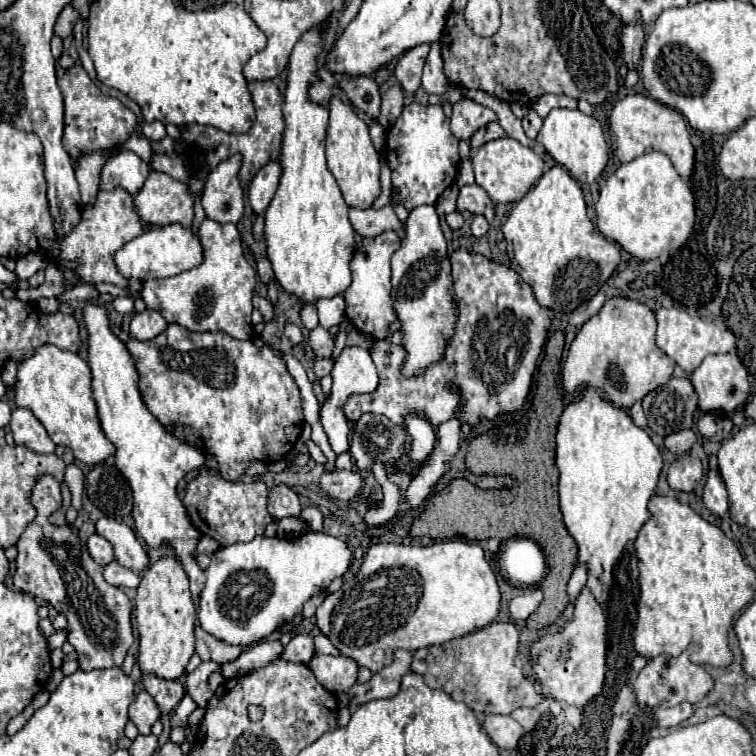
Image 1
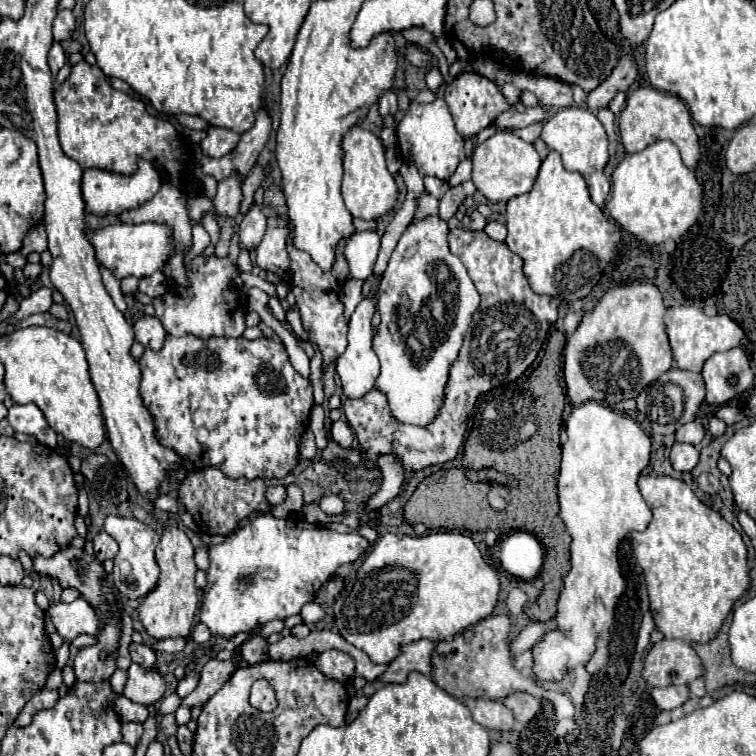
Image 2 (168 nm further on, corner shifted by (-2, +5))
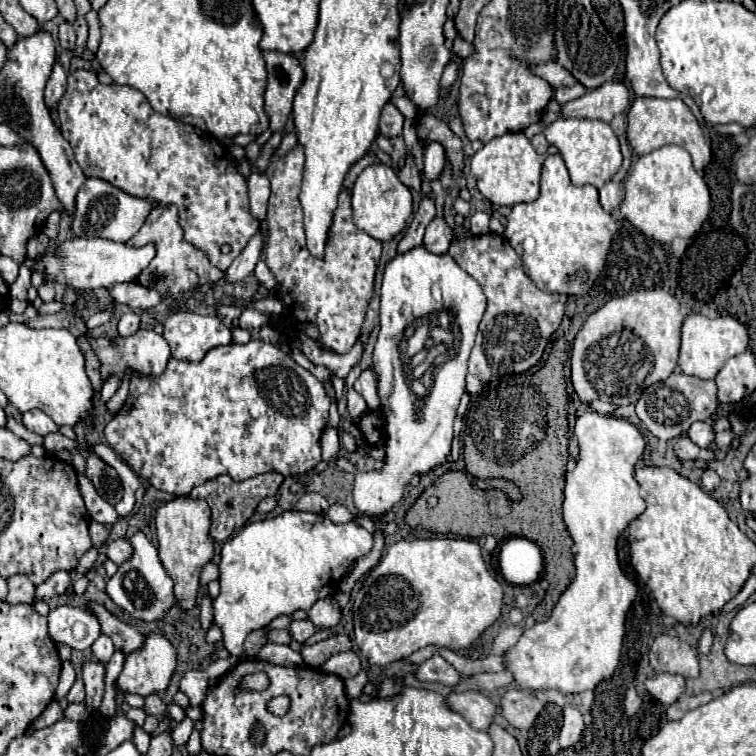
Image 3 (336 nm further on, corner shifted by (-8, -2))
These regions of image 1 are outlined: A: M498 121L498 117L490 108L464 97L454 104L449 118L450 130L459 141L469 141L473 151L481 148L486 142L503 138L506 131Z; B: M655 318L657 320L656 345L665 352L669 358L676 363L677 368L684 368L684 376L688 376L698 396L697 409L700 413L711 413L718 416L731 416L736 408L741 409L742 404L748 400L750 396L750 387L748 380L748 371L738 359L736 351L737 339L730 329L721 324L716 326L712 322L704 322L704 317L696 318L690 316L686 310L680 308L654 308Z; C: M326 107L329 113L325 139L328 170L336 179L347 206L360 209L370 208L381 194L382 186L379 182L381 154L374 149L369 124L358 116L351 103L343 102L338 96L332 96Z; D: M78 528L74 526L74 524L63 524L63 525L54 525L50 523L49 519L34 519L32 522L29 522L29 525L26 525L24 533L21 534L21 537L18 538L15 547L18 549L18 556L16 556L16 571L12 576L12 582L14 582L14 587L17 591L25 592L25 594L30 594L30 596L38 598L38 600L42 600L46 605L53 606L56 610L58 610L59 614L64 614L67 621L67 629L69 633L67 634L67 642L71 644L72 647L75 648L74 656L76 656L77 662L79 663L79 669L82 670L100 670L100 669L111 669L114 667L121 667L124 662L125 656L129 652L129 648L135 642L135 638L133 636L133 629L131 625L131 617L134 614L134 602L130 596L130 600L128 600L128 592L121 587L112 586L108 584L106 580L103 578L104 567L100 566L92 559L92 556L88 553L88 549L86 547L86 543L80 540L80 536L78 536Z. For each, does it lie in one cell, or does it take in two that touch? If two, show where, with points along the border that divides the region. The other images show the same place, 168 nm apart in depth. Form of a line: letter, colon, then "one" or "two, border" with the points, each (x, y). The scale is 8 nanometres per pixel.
A: two, border (496, 121), (490, 121), (482, 125), (469, 140)
B: two, border (734, 351), (708, 355), (687, 375)
C: one
D: one

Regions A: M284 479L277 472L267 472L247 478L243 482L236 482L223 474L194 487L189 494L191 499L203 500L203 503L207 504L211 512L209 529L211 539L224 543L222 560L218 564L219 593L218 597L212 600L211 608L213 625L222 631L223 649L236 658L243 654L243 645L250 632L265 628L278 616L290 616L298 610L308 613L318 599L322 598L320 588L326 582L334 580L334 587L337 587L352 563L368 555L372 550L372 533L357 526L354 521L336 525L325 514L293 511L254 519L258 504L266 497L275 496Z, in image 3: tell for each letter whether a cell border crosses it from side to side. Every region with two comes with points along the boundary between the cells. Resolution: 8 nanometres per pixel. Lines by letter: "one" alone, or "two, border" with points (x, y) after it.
A: two, border (254, 519), (246, 523), (225, 543)

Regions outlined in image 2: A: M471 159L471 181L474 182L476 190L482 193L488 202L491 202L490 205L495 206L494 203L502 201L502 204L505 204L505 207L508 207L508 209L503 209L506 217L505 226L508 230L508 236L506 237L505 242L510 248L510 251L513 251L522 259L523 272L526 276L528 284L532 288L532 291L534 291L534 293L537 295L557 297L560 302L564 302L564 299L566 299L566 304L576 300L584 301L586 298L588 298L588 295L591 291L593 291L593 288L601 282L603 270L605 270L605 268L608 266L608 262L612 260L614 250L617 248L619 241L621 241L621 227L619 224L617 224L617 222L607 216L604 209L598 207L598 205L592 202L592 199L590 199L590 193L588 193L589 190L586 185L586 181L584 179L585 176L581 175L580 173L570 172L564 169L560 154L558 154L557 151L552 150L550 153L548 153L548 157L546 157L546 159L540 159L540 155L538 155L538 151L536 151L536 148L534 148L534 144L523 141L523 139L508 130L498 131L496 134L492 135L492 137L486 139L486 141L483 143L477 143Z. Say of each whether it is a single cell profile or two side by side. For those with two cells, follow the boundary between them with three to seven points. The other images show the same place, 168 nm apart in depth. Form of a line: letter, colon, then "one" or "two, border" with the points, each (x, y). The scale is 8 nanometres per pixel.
A: two, border (543, 160), (540, 163), (531, 189), (513, 196), (505, 204)

